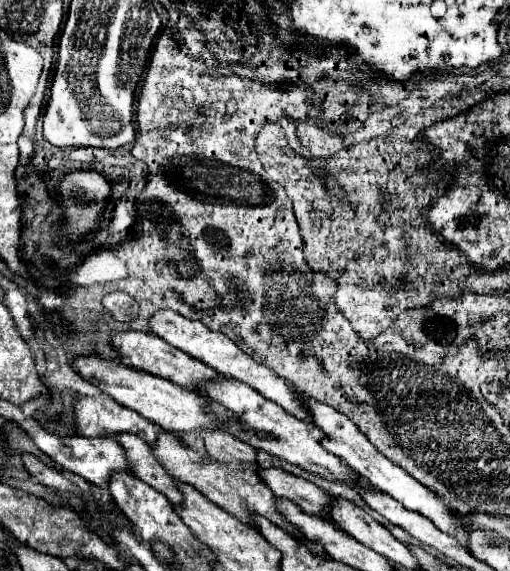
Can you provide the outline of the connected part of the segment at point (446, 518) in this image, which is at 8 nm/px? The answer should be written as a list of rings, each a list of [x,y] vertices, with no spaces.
[[[302,395],[302,397],[304,397],[308,409],[310,409],[312,415],[314,415],[314,423],[326,433],[324,447],[326,447],[328,451],[332,451],[334,455],[338,455],[346,465],[350,465],[356,473],[360,473],[370,485],[374,485],[376,489],[380,489],[380,491],[388,493],[390,497],[394,497],[394,499],[396,499],[398,503],[402,503],[408,511],[416,511],[416,513],[420,513],[420,515],[426,515],[440,531],[444,531],[444,533],[456,537],[458,541],[462,541],[462,545],[466,545],[466,539],[468,539],[466,535],[468,535],[468,533],[464,531],[462,523],[456,523],[456,517],[458,517],[458,515],[456,515],[456,513],[452,515],[450,507],[444,503],[442,497],[438,497],[436,493],[432,493],[430,489],[426,489],[420,481],[412,479],[412,475],[408,475],[402,467],[398,467],[398,465],[392,463],[386,455],[382,455],[382,453],[368,441],[368,437],[358,431],[358,427],[356,427],[346,415],[338,413],[334,407],[326,405],[326,403],[320,403],[320,401],[316,401],[316,399],[310,399],[308,395]]]

